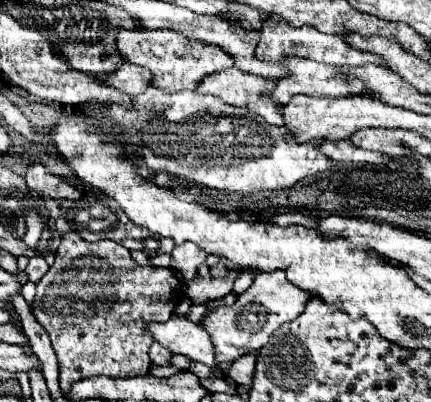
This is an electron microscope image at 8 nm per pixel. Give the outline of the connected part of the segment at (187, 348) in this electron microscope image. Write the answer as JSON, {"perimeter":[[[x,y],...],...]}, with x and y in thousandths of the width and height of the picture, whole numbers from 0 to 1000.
{"perimeter":[[[404,779],[381,803],[348,803],[343,823],[362,853],[381,858],[399,878],[432,883],[445,898],[469,898],[492,918],[529,913],[529,908],[501,908],[487,833],[469,818],[464,803],[445,803],[432,789],[418,789]]]}

